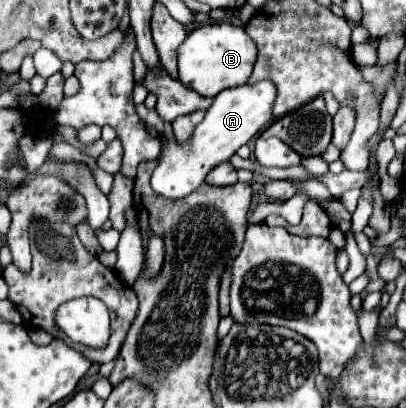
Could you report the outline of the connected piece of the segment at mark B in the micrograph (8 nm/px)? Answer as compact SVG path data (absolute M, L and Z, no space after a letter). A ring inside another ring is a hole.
M214 22L194 28L178 48L180 82L202 96L216 96L218 92L248 82L256 58L256 46L242 26L228 22Z

